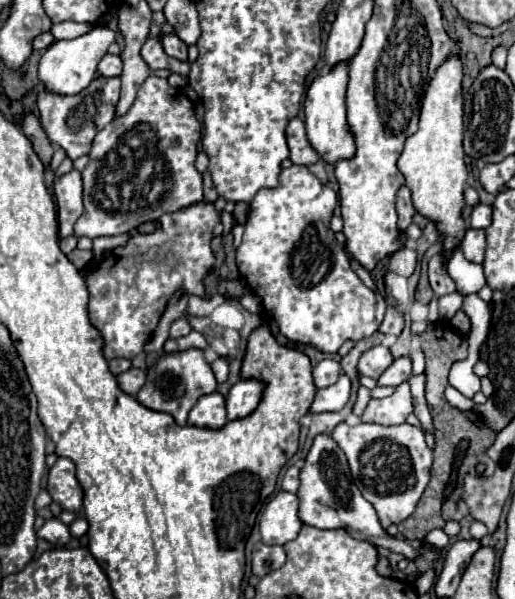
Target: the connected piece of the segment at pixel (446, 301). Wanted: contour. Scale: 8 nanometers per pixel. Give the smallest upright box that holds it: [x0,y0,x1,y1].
[437,293,463,319]

